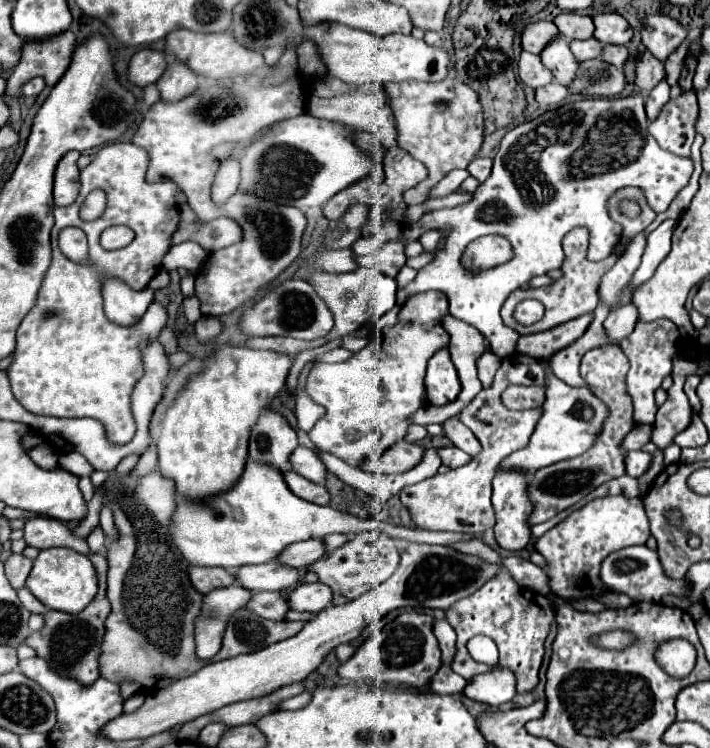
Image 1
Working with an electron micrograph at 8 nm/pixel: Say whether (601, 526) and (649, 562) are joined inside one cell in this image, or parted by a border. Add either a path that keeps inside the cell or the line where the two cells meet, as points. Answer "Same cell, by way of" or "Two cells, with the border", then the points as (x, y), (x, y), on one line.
Two cells, with the border (610, 591), (600, 576), (604, 558), (607, 558), (611, 553), (619, 549), (645, 544)

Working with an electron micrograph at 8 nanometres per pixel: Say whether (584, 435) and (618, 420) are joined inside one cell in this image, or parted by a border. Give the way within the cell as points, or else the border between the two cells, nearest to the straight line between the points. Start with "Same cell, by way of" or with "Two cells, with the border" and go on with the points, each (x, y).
Two cells, with the border (570, 459), (578, 457), (593, 446), (596, 434), (599, 434), (603, 426), (604, 418), (608, 417), (608, 407), (599, 399)

